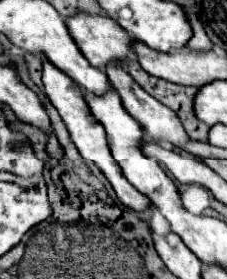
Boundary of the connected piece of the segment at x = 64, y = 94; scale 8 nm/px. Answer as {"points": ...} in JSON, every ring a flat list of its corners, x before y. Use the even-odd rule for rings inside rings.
{"points":[[42,59,42,83,44,83,44,91,46,91,48,99,50,99,50,103,58,109,58,113,60,113,60,117,62,117,68,133,70,133,70,139,76,145,76,149,80,151,80,155,86,161,92,161,104,173,104,177,114,187,116,197,122,201,122,205,126,205,128,209,134,209,134,211,150,209,152,207,150,199,146,199,146,195,140,195,140,191,130,185,130,181,122,175,122,169,114,161,114,157,110,153,110,147,108,147,108,141,106,141,106,131,104,131,102,123,92,115,92,111,90,111,90,107,88,107,88,103,84,99,84,91,64,71,54,67,48,59]]}

